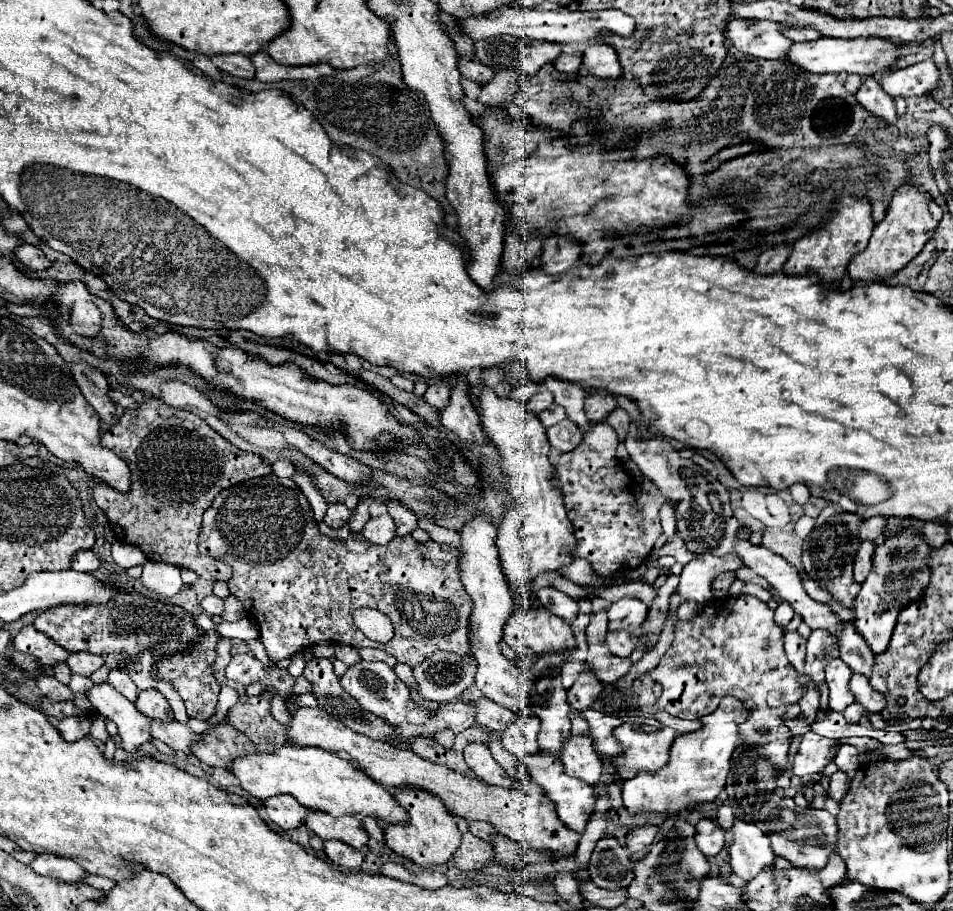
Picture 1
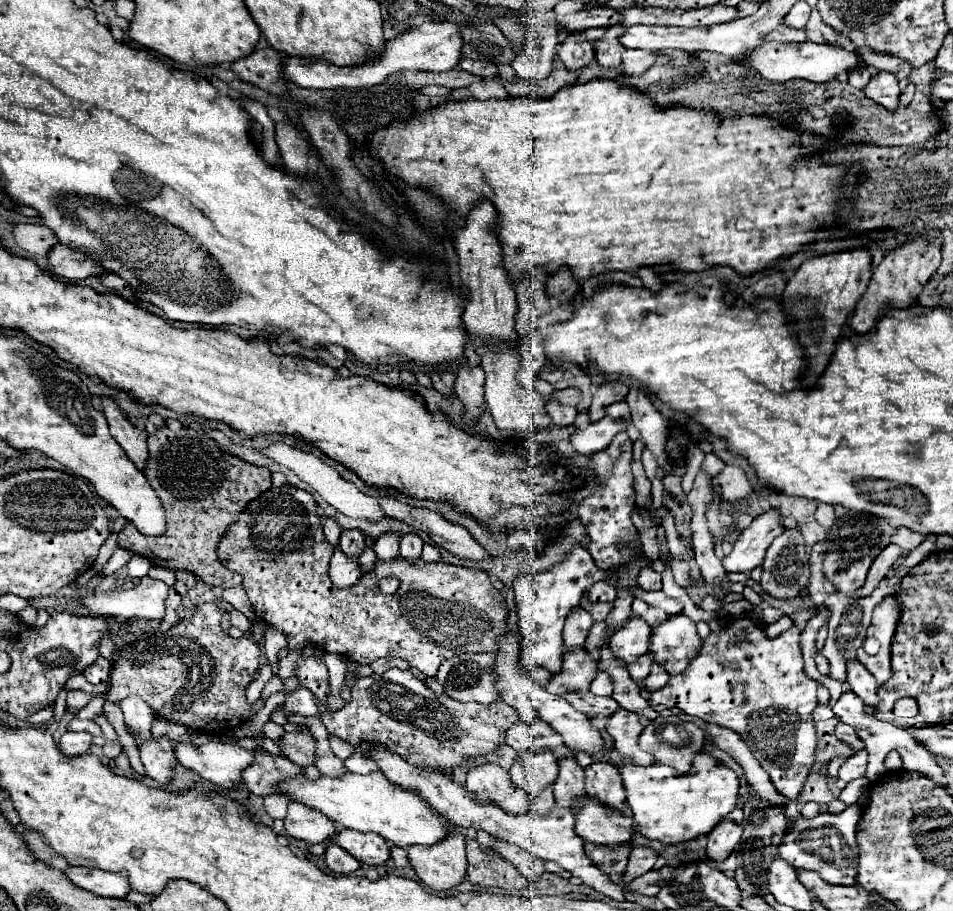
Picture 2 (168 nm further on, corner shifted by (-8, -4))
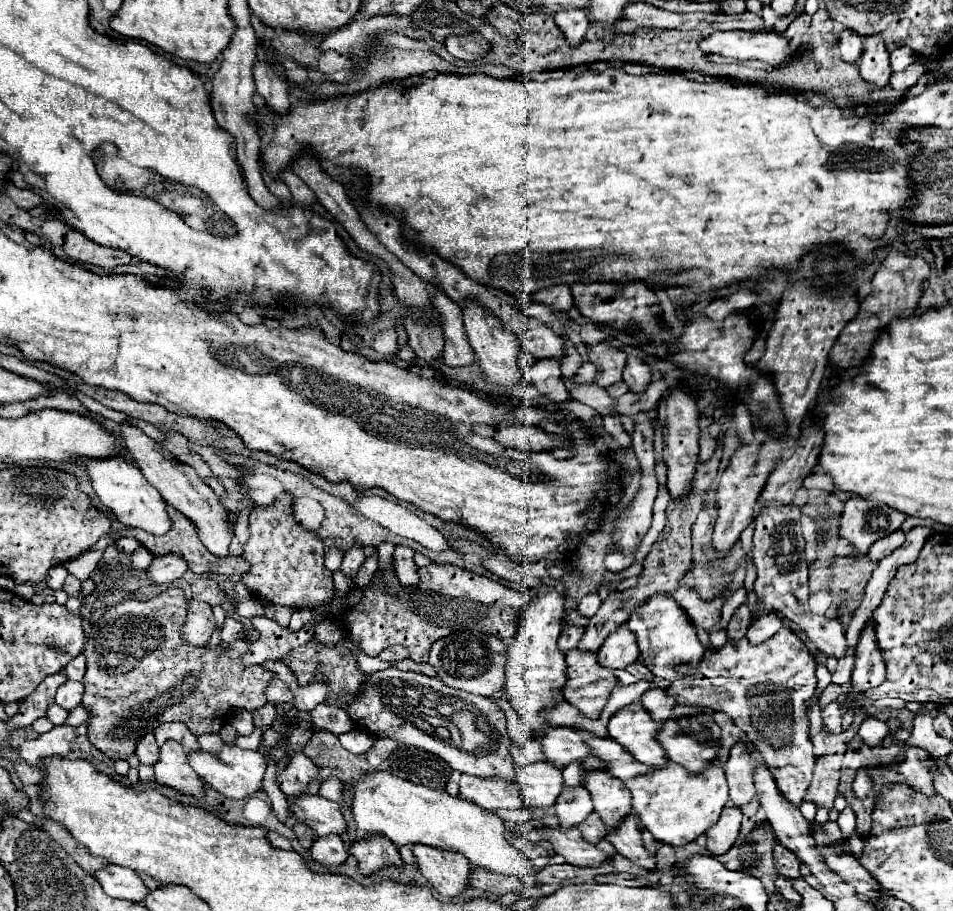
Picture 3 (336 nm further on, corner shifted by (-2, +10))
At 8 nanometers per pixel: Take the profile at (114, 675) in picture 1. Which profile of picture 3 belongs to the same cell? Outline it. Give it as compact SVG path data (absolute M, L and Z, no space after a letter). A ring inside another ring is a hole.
M149 732L149 734L145 734L143 738L141 738L141 742L137 744L137 758L141 760L141 764L149 764L149 766L153 766L155 762L157 762L157 758L159 758L159 746L157 746L157 742L155 742L155 736L153 736L153 732Z

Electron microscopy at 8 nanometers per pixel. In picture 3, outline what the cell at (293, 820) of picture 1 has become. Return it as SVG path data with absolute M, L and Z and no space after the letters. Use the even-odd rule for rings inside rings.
M313 794L297 796L295 802L289 806L289 810L299 822L307 824L319 838L329 834L343 836L349 830L339 804L325 800L321 796L313 796Z

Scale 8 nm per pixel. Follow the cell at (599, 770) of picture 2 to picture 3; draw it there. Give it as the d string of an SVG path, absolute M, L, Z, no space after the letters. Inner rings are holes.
M601 770L591 772L585 780L595 804L595 812L605 822L605 826L613 830L621 824L621 818L627 818L631 814L629 790L625 790L625 784L619 778L613 778Z

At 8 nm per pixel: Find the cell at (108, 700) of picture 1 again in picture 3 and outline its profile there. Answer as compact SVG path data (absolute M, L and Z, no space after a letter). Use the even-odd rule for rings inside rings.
M167 742L161 748L159 762L153 768L157 784L169 786L185 796L195 796L199 800L205 798L205 782L189 766L187 750L177 742Z

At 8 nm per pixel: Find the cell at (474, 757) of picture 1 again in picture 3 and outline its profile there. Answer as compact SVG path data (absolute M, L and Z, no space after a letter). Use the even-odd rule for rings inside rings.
M463 774L459 782L459 798L479 804L485 810L521 808L521 788L499 778L477 778Z

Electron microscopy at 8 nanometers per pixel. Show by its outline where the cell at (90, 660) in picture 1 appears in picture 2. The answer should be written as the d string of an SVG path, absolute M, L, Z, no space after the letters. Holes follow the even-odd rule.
M99 656L95 664L91 664L91 666L87 666L87 668L83 670L83 676L85 676L91 684L99 684L99 682L107 680L107 676L109 676L109 662L107 662L103 656Z

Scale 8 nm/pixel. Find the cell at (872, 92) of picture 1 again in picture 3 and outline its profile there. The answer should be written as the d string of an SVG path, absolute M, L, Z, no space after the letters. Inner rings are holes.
M873 36L865 40L861 62L859 62L859 72L863 80L875 86L885 86L889 82L889 76L891 76L889 52L881 38Z

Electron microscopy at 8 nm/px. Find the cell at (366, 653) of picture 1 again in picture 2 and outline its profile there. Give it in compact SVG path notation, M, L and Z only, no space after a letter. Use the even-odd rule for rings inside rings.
M377 658L373 664L371 664L373 672L375 674L383 674L387 672L389 668L409 668L409 664L405 660L399 660L399 658Z

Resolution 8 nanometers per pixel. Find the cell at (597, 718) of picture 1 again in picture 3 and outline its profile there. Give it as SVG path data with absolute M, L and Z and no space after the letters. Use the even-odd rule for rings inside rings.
M639 702L621 708L609 720L609 736L621 742L637 762L653 768L669 762L665 748L657 742L657 730L659 724L649 718L649 712Z

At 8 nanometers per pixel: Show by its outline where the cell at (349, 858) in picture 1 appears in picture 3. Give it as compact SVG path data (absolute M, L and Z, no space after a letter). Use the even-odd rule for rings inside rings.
M339 836L317 838L309 852L311 852L311 858L323 866L339 866L349 856L349 852Z

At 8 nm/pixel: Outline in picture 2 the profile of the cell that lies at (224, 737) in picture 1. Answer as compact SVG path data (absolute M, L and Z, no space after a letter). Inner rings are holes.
M257 748L253 752L253 756L255 756L253 764L249 764L243 770L243 782L247 784L249 792L253 792L257 796L275 794L277 782L301 772L301 768L297 764L291 764L289 760L285 760L285 756L273 756L263 748Z

